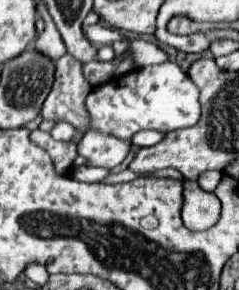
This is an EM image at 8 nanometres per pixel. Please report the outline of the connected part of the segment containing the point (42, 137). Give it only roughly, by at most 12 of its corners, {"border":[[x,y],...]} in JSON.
{"border":[[32,131],[30,141],[44,147],[58,175],[66,175],[78,157],[76,141],[54,141]]}

